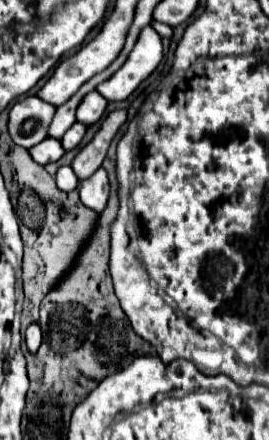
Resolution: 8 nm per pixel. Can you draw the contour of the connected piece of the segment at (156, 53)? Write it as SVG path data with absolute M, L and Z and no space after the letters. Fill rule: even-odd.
M145 27L121 71L117 71L117 75L101 83L97 91L107 101L123 101L139 87L141 81L145 81L159 67L161 61L163 61L161 35L153 27Z

